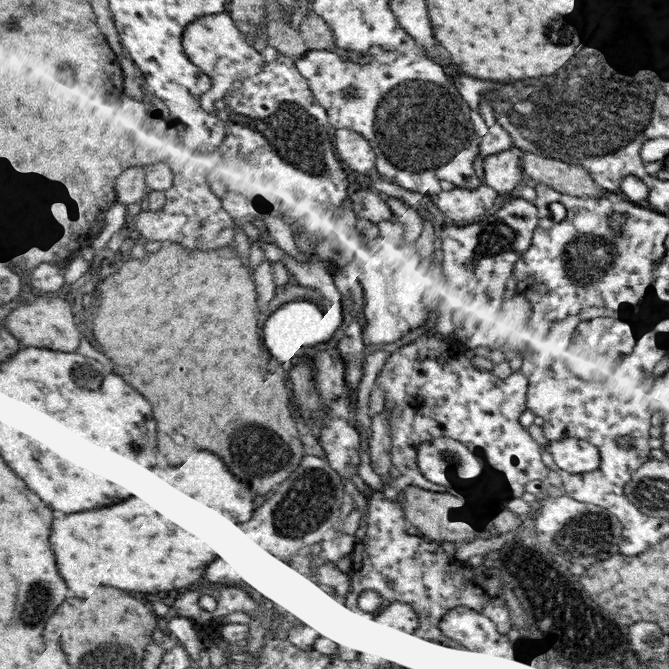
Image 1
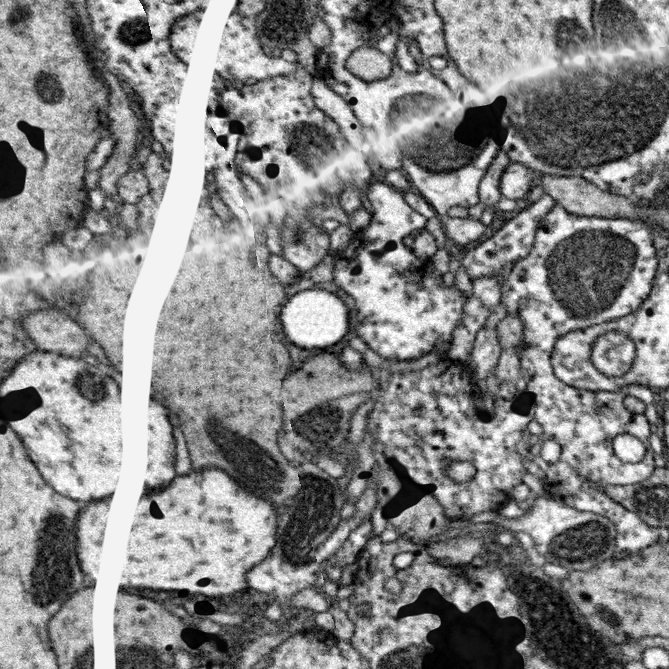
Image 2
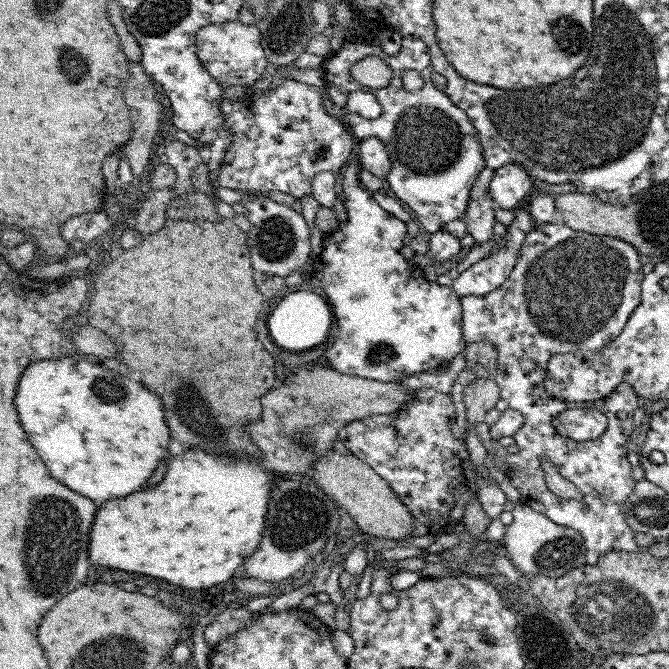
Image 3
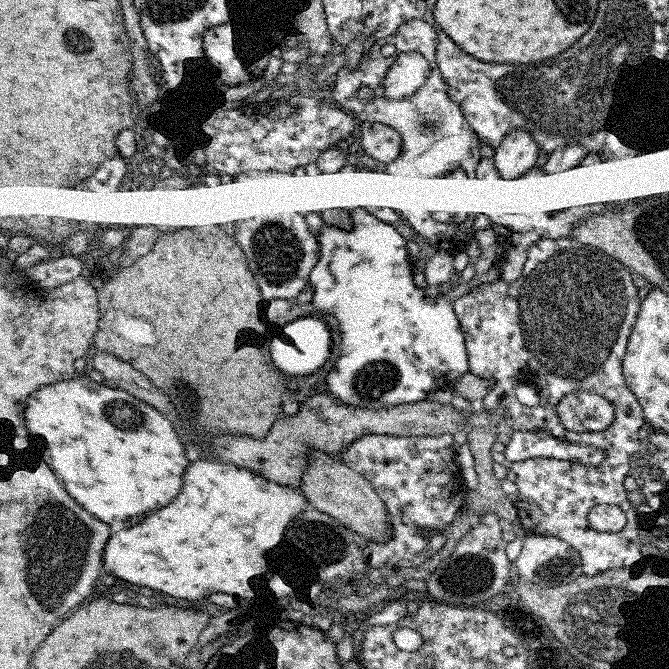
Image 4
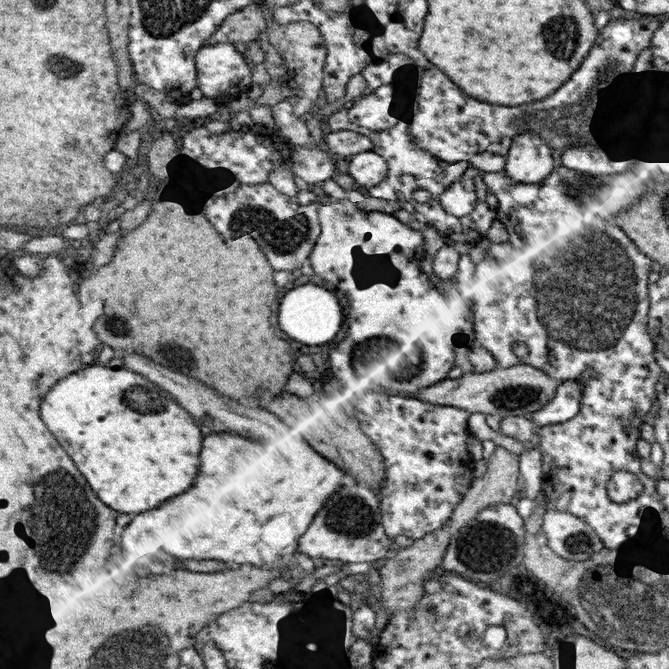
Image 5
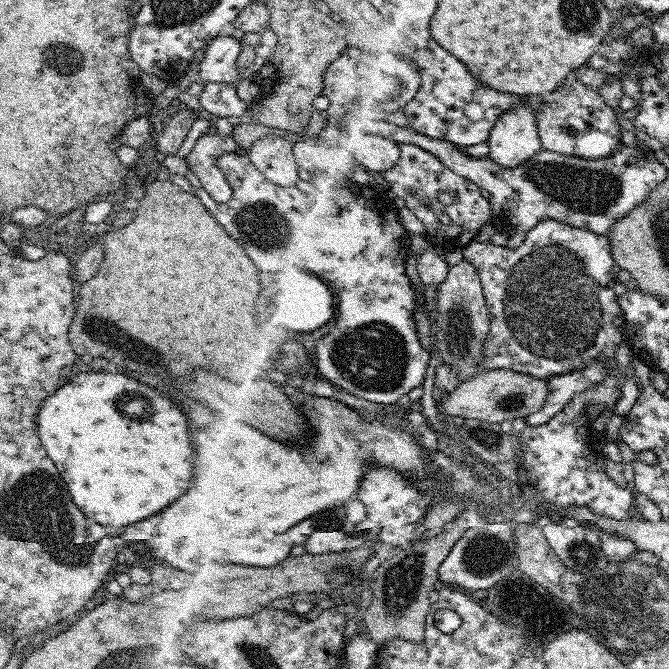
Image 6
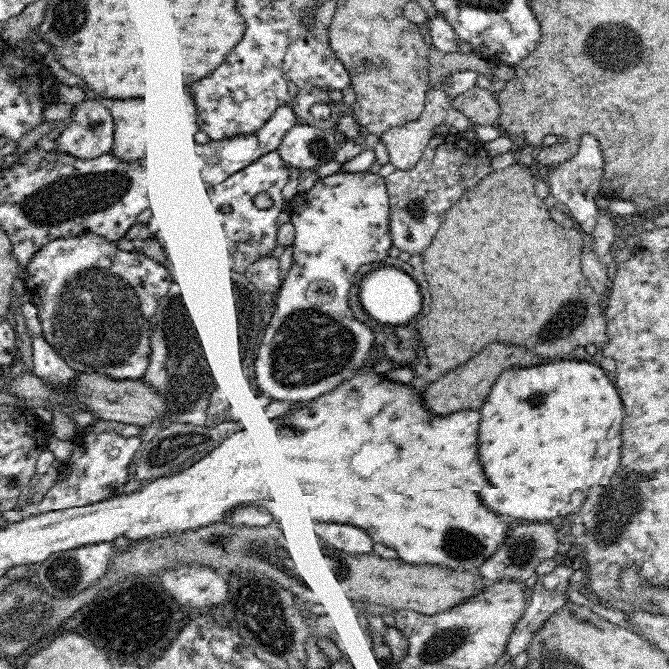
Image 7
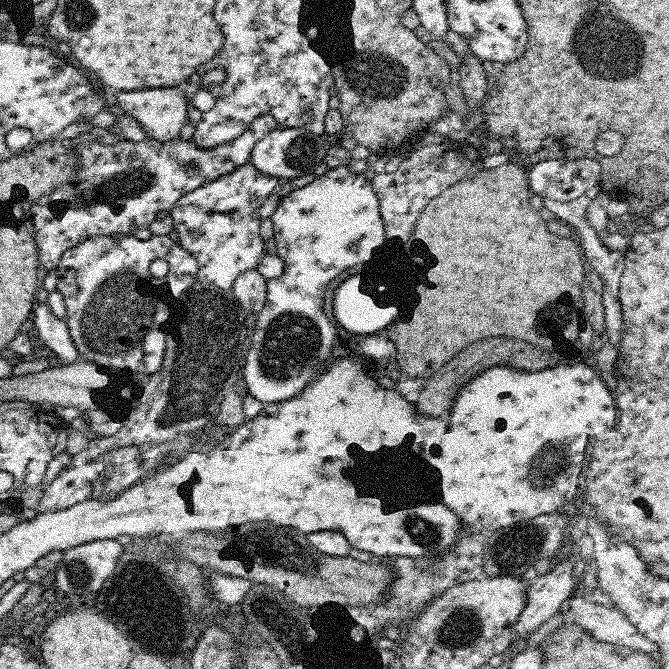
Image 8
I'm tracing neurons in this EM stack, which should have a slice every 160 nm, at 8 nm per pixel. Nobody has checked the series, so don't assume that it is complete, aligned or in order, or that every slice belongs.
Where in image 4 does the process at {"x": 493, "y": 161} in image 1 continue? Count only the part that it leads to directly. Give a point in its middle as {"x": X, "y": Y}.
{"x": 517, "y": 154}

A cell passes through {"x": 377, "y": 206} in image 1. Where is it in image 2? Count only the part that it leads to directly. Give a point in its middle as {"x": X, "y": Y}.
{"x": 405, "y": 311}

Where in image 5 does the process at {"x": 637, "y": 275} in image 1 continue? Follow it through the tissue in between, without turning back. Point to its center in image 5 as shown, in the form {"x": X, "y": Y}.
{"x": 583, "y": 297}

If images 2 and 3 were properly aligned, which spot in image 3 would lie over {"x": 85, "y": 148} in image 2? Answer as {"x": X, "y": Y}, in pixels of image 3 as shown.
{"x": 107, "y": 138}

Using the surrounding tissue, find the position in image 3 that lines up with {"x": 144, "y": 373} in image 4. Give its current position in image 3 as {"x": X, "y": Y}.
{"x": 143, "y": 354}

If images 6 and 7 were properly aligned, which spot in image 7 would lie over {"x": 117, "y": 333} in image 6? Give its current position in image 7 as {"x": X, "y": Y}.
{"x": 559, "y": 323}

